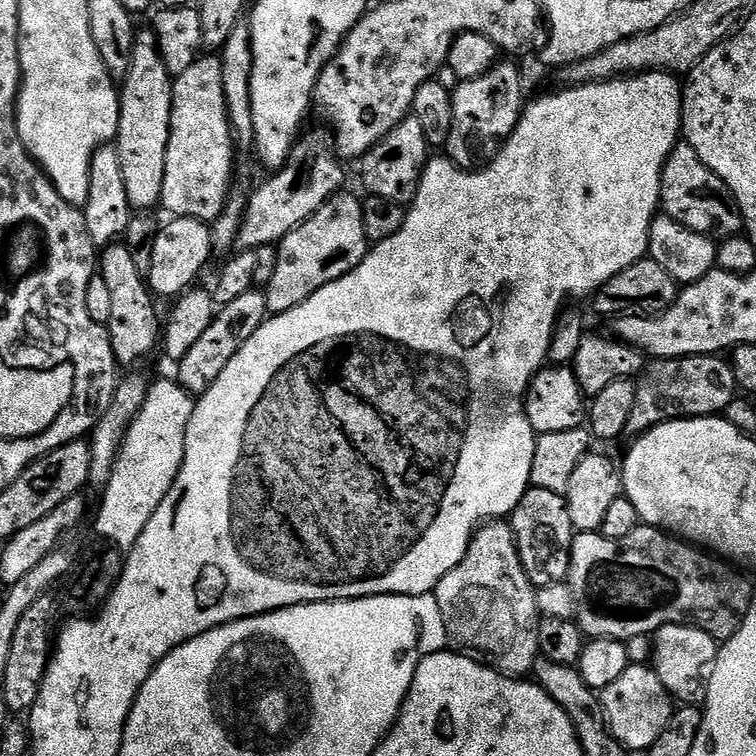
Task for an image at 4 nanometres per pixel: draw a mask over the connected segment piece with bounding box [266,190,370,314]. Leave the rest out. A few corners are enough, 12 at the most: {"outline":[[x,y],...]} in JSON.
{"outline":[[330,197],[280,241],[269,313],[363,262],[361,197]]}

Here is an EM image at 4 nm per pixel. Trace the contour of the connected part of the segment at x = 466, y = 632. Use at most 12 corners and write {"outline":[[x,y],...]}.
{"outline":[[485,523],[434,595],[448,635],[505,676],[542,617],[511,523]]}

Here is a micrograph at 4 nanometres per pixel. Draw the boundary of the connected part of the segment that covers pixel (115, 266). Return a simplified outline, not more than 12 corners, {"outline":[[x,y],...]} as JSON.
{"outline":[[127,243],[98,256],[110,289],[106,338],[117,365],[162,340],[162,316]]}

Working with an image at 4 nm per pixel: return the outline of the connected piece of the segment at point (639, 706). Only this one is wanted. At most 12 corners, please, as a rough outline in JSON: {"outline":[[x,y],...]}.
{"outline":[[629,664],[599,693],[612,737],[633,753],[674,711],[656,669]]}

